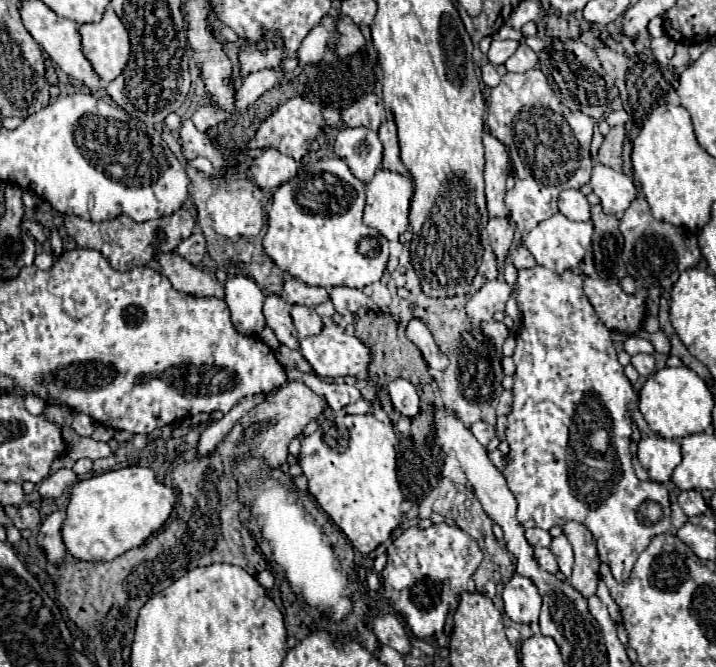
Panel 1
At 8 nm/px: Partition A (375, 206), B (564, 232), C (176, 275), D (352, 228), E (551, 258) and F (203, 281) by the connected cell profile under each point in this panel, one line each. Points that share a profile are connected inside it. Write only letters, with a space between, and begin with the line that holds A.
A
B E
C F
D

